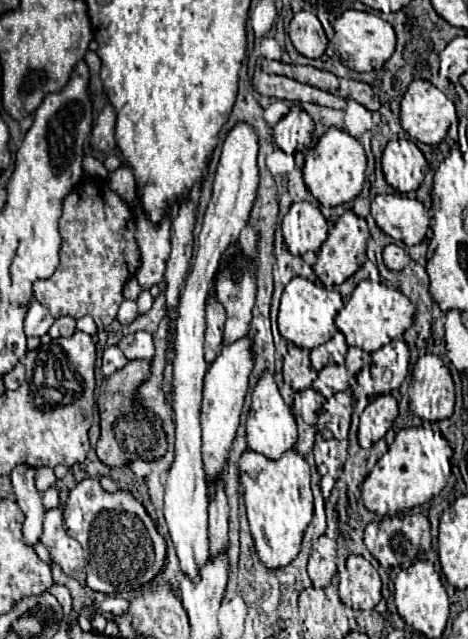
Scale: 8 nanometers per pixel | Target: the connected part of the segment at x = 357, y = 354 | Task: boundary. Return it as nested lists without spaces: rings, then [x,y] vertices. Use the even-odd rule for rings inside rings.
[[[349,347],[345,363],[348,370],[358,373],[364,366],[364,351],[357,347]]]

